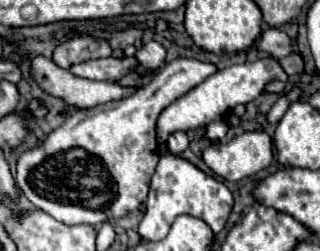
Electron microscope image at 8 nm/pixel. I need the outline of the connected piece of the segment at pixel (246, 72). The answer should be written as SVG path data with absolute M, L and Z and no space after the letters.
M259 59L253 63L241 63L241 65L231 65L225 67L221 71L217 71L215 75L211 75L209 79L205 79L201 85L197 85L193 91L181 95L181 99L173 101L169 107L165 107L157 119L157 143L163 149L167 143L167 137L175 131L189 131L189 129L203 129L209 123L227 117L227 113L231 113L239 103L247 105L249 101L253 101L255 97L259 97L265 89L265 85L273 79L287 82L286 74L277 59Z

